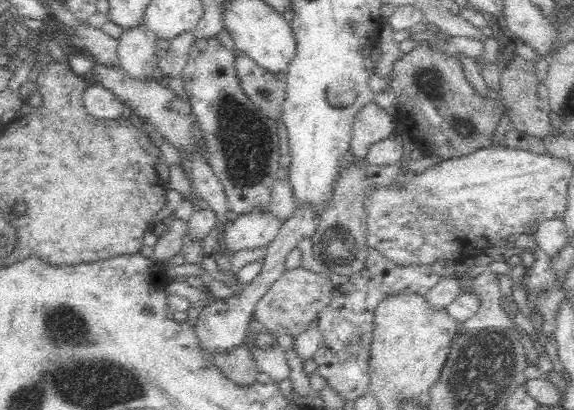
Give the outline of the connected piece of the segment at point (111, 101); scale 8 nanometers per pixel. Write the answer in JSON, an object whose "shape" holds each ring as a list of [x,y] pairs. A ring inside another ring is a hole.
{"shape":[[[98,84],[84,91],[83,105],[90,115],[100,120],[116,120],[127,115],[125,104],[112,91]]]}

